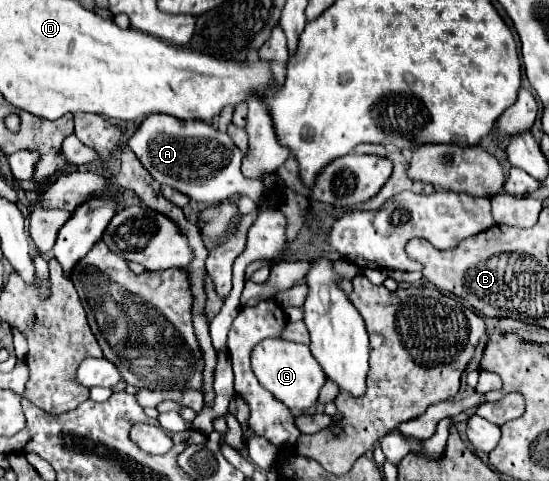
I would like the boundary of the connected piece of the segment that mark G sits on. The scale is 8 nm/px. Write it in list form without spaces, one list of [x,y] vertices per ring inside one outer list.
[[[263,339],[257,343],[251,351],[251,367],[257,377],[257,381],[271,391],[281,403],[285,403],[293,411],[305,411],[315,407],[319,389],[327,379],[323,379],[323,369],[315,363],[315,357],[311,355],[309,347],[283,341],[283,339]]]

